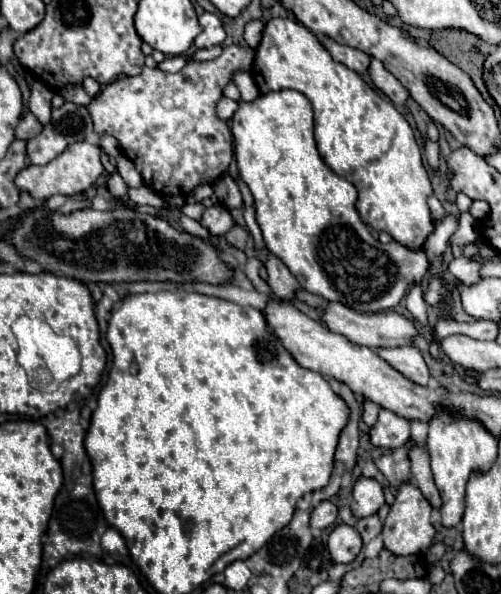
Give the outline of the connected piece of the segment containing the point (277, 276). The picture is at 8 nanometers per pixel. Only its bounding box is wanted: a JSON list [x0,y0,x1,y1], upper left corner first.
[264,255,300,299]

